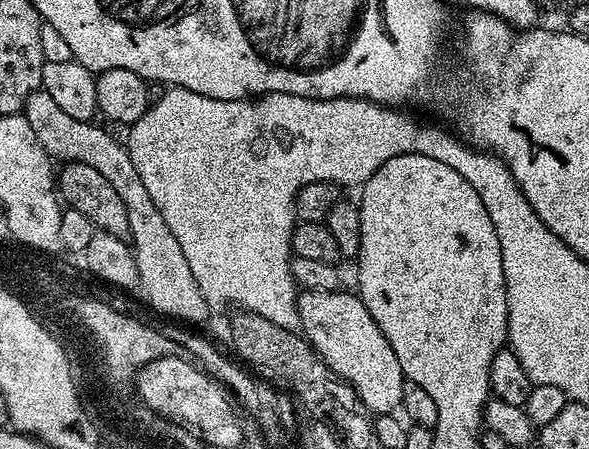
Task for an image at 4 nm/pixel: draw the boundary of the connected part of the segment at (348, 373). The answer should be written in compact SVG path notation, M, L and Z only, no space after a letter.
M301 291L298 296L298 307L300 309L300 328L302 335L313 350L324 359L326 366L334 370L336 376L357 386L358 398L361 404L365 404L372 414L392 414L400 408L402 398L402 386L404 385L404 371L398 366L398 357L394 350L390 350L390 342L378 330L378 322L370 318L370 310L361 302L355 291L344 292L310 292Z

